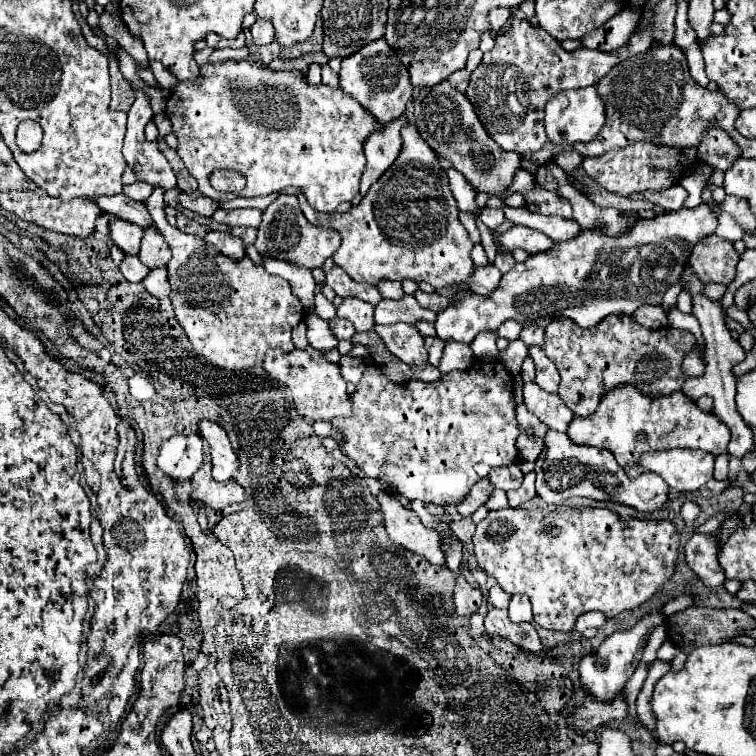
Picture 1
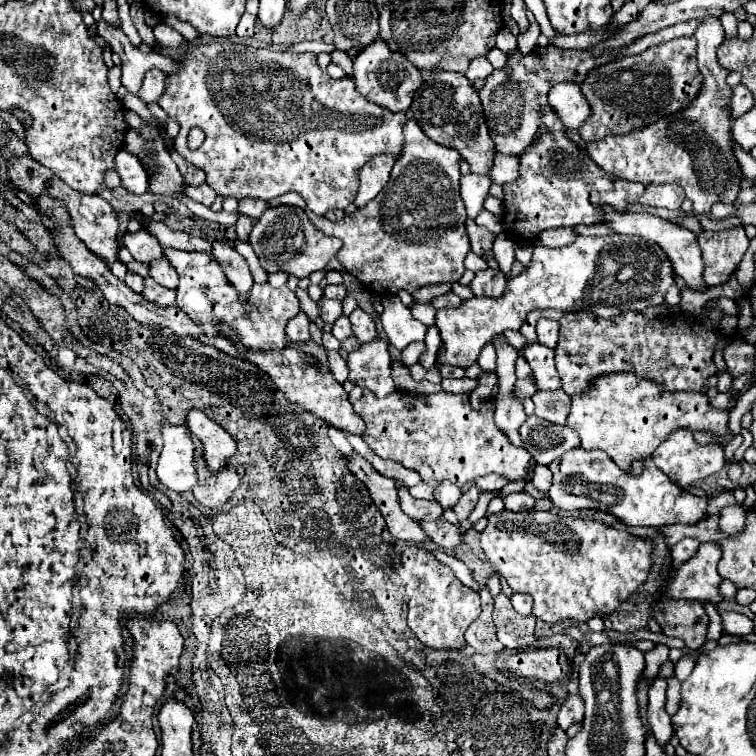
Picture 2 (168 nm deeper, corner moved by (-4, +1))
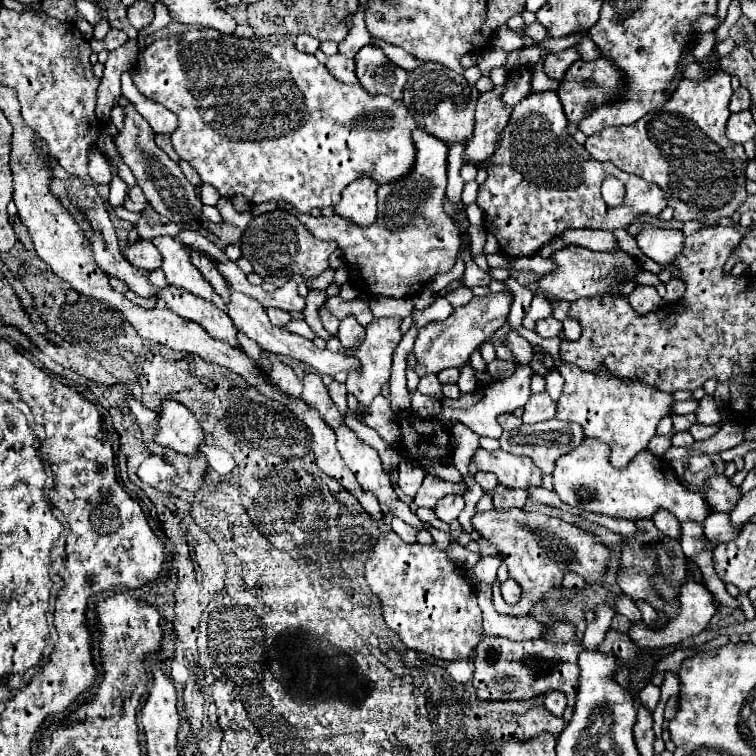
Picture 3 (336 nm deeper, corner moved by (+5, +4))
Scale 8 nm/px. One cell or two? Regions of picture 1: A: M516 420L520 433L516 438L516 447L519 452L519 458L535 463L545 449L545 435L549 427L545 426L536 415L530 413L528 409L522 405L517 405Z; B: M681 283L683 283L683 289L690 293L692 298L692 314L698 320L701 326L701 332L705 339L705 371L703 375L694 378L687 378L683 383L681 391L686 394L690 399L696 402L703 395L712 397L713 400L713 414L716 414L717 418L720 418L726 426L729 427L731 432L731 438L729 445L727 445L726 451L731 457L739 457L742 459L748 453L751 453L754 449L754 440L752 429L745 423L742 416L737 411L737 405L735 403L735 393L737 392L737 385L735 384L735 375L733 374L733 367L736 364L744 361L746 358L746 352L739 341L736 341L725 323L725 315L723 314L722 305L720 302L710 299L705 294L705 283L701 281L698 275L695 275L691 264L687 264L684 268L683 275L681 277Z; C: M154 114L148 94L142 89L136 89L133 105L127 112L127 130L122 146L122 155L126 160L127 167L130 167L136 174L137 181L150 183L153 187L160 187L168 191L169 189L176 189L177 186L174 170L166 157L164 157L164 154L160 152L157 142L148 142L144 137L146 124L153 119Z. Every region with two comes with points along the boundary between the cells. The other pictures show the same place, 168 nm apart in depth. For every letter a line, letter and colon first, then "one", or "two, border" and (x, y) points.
A: one
B: one
C: one

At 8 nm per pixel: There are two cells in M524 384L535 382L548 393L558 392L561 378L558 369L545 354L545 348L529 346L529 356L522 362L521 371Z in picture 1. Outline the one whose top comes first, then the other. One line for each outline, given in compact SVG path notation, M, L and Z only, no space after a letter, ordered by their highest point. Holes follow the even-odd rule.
M529 346L529 356L535 364L535 383L548 393L558 392L561 378L558 369L545 354L545 348Z
M526 356L526 360L522 362L521 371L519 371L524 378L524 384L535 382L535 364L530 356Z

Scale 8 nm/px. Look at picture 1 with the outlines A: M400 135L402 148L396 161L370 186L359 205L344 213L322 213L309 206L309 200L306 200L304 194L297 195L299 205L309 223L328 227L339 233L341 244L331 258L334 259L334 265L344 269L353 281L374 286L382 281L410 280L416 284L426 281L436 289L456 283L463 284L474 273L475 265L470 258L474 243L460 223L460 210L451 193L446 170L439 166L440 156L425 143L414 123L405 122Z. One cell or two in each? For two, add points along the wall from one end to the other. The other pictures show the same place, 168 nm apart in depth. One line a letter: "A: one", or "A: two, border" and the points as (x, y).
A: one

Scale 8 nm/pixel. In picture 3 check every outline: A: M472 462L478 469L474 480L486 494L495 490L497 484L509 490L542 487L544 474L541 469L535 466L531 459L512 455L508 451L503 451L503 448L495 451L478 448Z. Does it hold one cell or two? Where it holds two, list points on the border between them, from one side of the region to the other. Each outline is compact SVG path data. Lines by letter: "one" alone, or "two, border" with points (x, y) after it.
A: two, border (478, 470), (491, 472), (498, 483)

